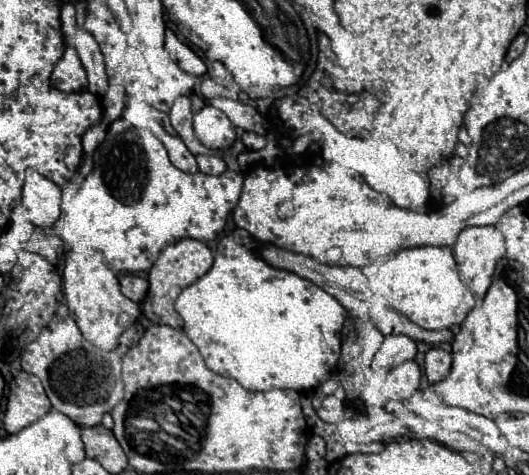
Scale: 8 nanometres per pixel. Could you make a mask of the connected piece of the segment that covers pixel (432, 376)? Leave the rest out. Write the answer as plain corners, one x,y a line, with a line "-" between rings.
433,346
427,354
425,354
425,374
427,374
427,380
433,384
433,382
439,382
443,380
449,370
451,370
451,352
447,348
439,348
439,346

